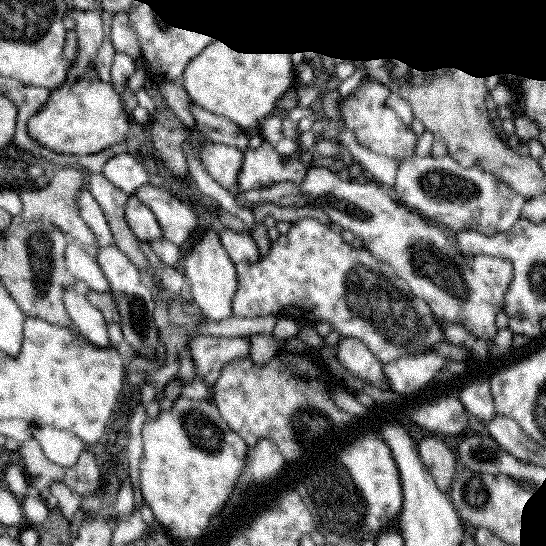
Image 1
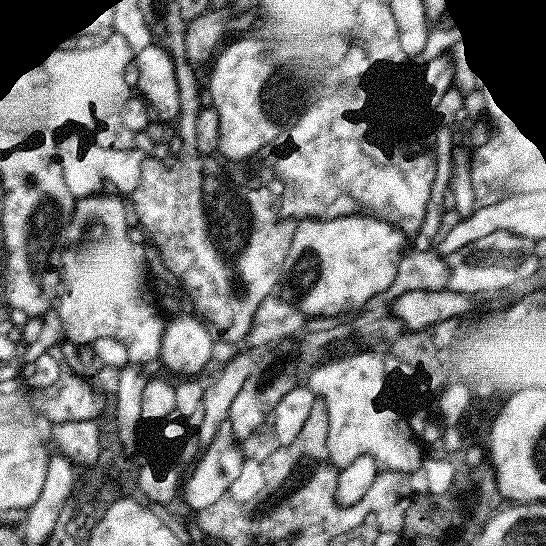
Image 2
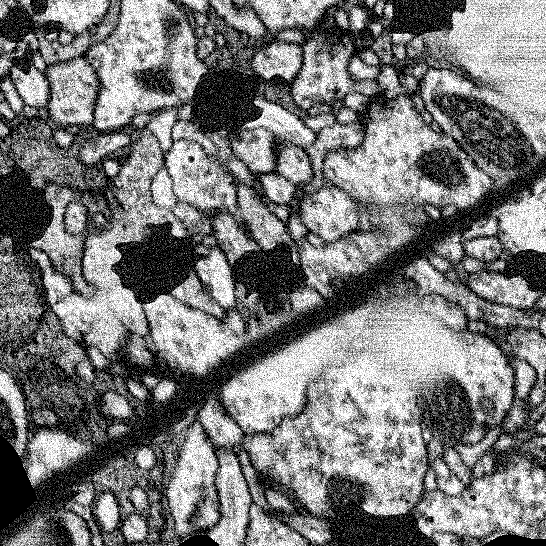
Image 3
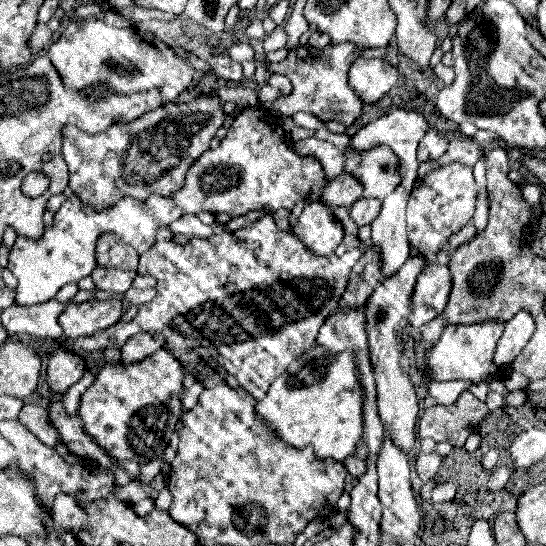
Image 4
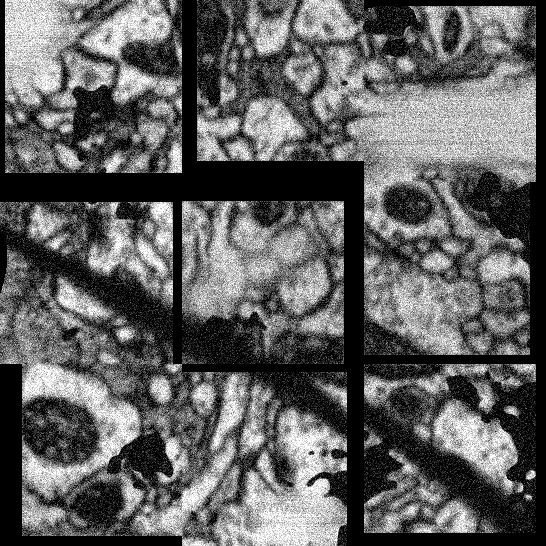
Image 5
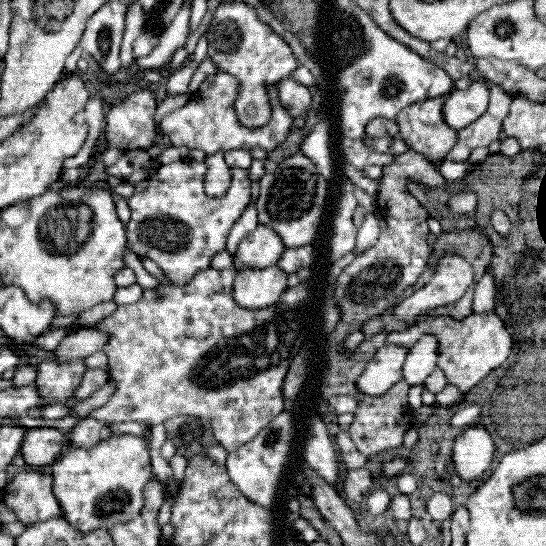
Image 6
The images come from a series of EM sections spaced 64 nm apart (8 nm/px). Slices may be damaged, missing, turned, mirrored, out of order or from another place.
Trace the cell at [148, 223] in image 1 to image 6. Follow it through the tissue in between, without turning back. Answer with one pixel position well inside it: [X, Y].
[292, 199]

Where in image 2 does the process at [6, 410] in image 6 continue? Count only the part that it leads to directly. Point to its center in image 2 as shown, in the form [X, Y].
[129, 20]

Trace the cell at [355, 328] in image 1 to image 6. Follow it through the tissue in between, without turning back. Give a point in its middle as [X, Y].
[178, 226]

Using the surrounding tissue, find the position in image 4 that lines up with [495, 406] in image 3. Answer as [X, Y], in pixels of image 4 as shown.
[102, 429]

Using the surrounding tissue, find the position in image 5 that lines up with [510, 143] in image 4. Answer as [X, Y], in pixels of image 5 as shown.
[138, 106]

